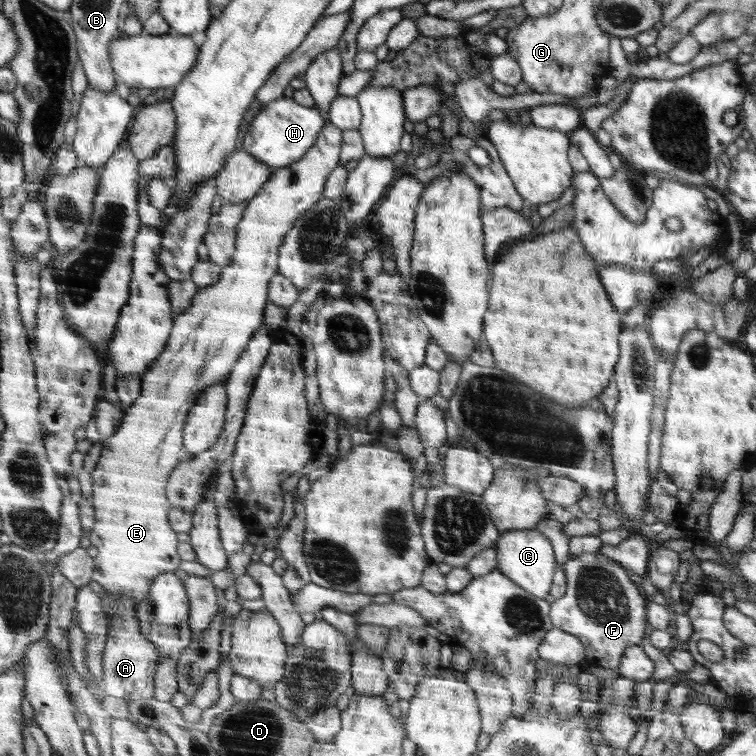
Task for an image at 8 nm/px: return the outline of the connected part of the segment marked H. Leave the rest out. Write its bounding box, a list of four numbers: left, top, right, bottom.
[240,97,326,171]

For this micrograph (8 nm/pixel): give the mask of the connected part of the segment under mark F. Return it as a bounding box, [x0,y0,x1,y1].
[550,553,646,670]

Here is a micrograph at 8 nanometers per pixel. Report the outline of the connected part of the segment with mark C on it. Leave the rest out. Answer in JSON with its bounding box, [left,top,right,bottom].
[495,529,554,598]

